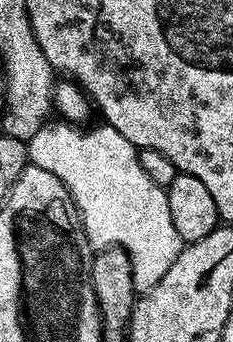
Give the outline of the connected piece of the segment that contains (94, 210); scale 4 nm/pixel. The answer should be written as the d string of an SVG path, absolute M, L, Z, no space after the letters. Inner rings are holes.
M65 121L44 124L40 133L28 140L29 162L56 173L64 181L78 206L91 248L123 247L134 265L135 288L156 285L184 246L176 225L172 225L166 189L152 185L144 169L140 169L139 148L120 137L116 129L105 125L89 127Z

